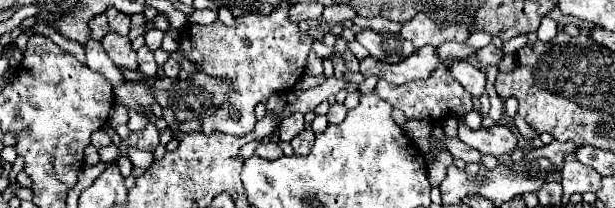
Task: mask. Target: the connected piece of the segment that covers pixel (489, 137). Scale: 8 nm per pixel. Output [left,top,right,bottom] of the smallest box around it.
[459,121,519,157]

